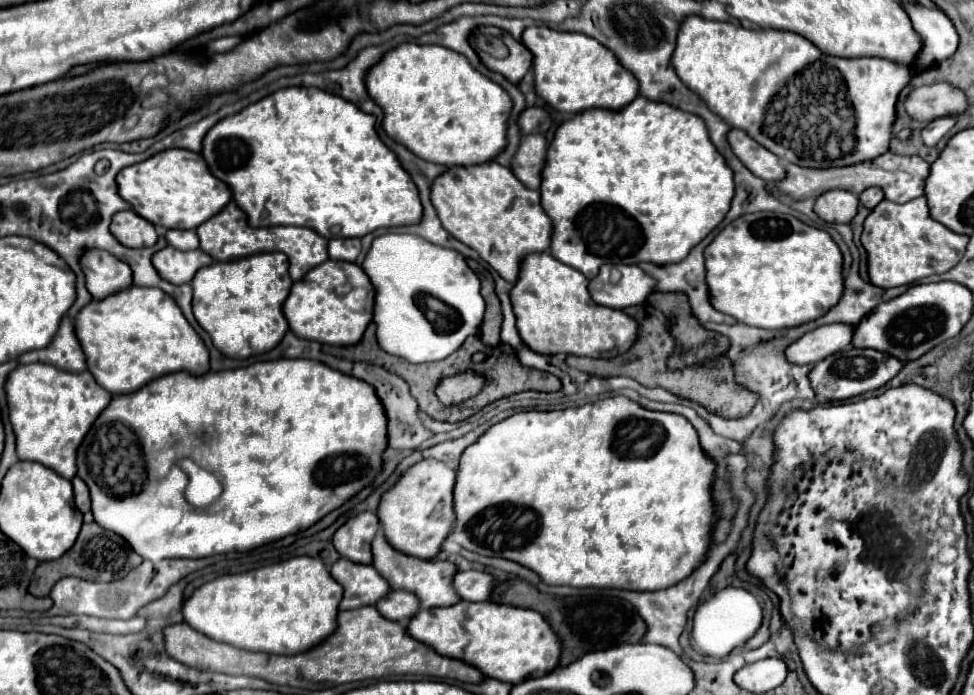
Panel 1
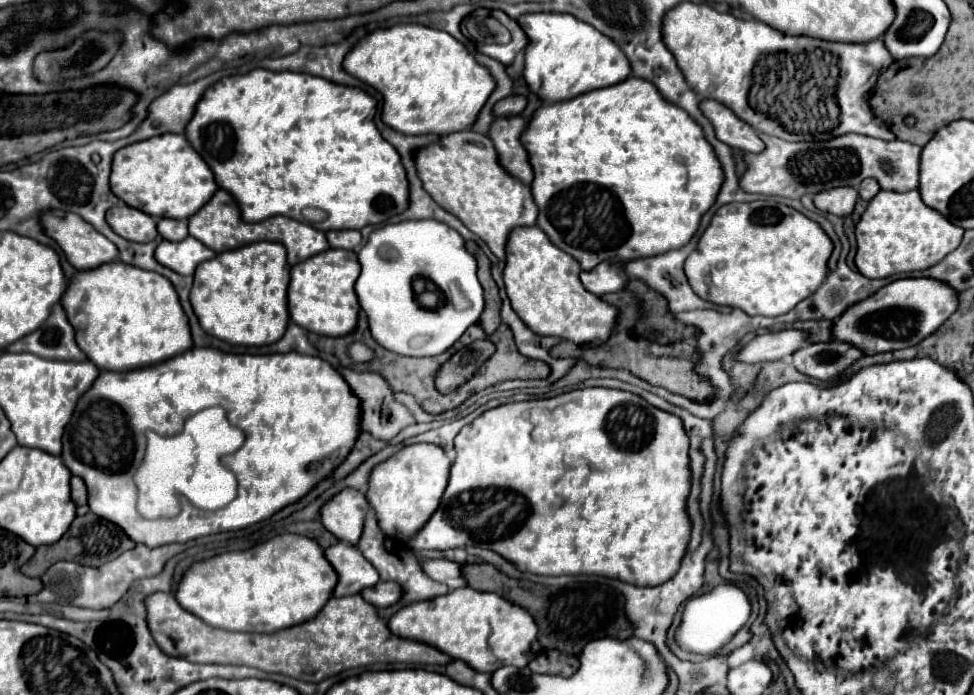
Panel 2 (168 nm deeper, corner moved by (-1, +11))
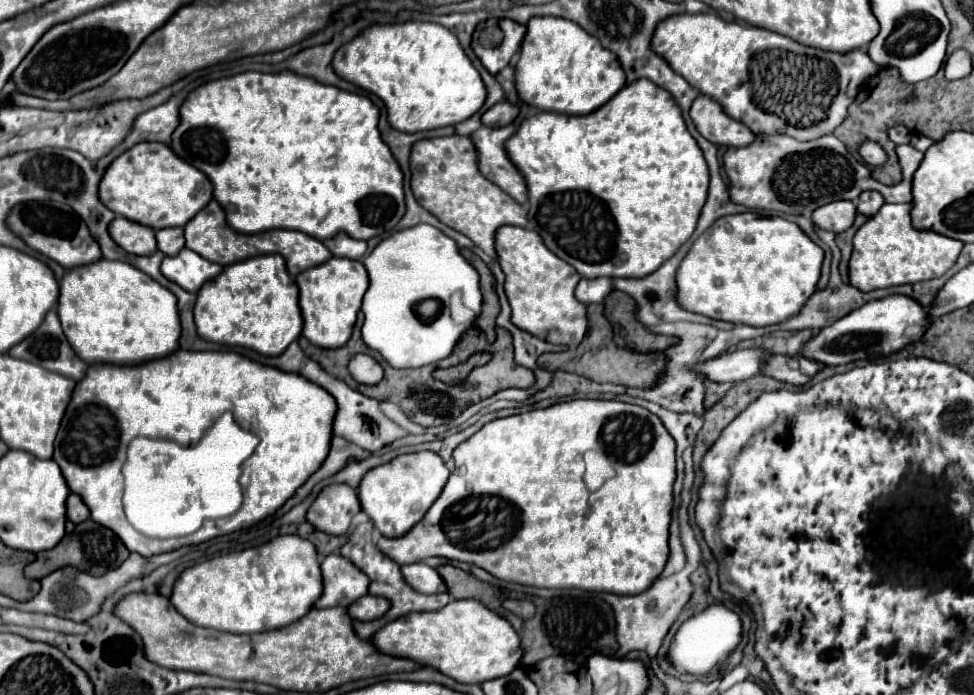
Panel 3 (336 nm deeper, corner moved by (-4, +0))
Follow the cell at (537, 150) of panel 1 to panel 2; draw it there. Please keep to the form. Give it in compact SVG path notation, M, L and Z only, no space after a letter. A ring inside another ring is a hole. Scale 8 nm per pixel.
M498 117L492 121L488 137L498 153L498 163L520 183L532 183L532 167L528 163L528 153L520 143L520 133L526 129L522 117Z

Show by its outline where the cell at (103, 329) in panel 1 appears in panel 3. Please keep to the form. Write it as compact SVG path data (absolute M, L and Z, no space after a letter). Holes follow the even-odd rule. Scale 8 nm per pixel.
M101 258L99 264L69 270L69 274L65 274L61 280L57 314L71 348L87 364L109 362L115 366L137 366L141 362L165 358L175 350L179 350L181 322L177 312L177 298L165 286L149 278L145 272L139 272L137 268L125 262L113 262Z

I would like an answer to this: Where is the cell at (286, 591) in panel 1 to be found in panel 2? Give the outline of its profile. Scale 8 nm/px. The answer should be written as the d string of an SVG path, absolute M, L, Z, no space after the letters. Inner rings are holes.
M286 533L286 535L278 535L274 539L268 539L260 545L254 545L252 549L244 549L244 551L230 551L230 553L222 553L222 555L216 555L212 559L206 559L206 561L198 561L194 565L190 565L186 569L186 573L182 575L182 581L176 589L176 597L180 595L180 605L194 613L196 617L200 617L206 625L212 625L212 627L222 627L222 629L228 629L228 631L246 631L250 633L252 629L254 631L260 631L260 633L272 633L274 629L282 629L282 625L298 625L298 621L306 621L306 617L314 617L314 613L318 609L322 609L322 605L326 605L326 597L332 597L332 591L338 583L338 575L336 571L332 569L332 565L326 561L320 545L310 539L310 537L304 537L304 535L292 535L292 533Z

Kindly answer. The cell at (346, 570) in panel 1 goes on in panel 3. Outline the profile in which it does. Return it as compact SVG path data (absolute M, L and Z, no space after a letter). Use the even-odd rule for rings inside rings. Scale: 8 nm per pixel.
M341 554L325 556L321 562L321 574L325 588L315 608L333 608L337 604L347 608L353 600L359 600L369 592L369 578Z

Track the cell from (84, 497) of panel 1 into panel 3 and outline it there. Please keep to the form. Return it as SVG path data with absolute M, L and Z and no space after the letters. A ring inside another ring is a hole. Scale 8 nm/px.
M71 494L67 498L67 518L73 522L73 524L79 524L79 522L85 522L89 518L89 508L85 506L85 502L81 500L81 496L77 494Z

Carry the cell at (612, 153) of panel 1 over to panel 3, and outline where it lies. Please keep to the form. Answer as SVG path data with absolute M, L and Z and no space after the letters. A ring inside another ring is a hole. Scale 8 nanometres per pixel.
M645 78L637 80L633 84L627 84L607 104L603 104L601 108L597 108L595 112L585 114L585 116L567 116L567 114L555 114L555 112L533 114L523 120L517 134L513 134L505 146L507 146L509 158L523 174L527 188L529 188L527 228L535 230L543 238L545 246L555 256L559 256L561 260L571 264L583 278L601 278L601 276L641 278L641 276L647 276L649 272L655 272L665 260L669 260L677 252L677 248L683 242L687 242L691 238L691 234L695 230L695 222L699 220L699 214L707 202L705 192L709 190L709 170L707 170L703 152L701 152L701 148L697 148L697 142L693 140L693 136L689 136L687 126L681 116L681 110L677 108L671 94Z

